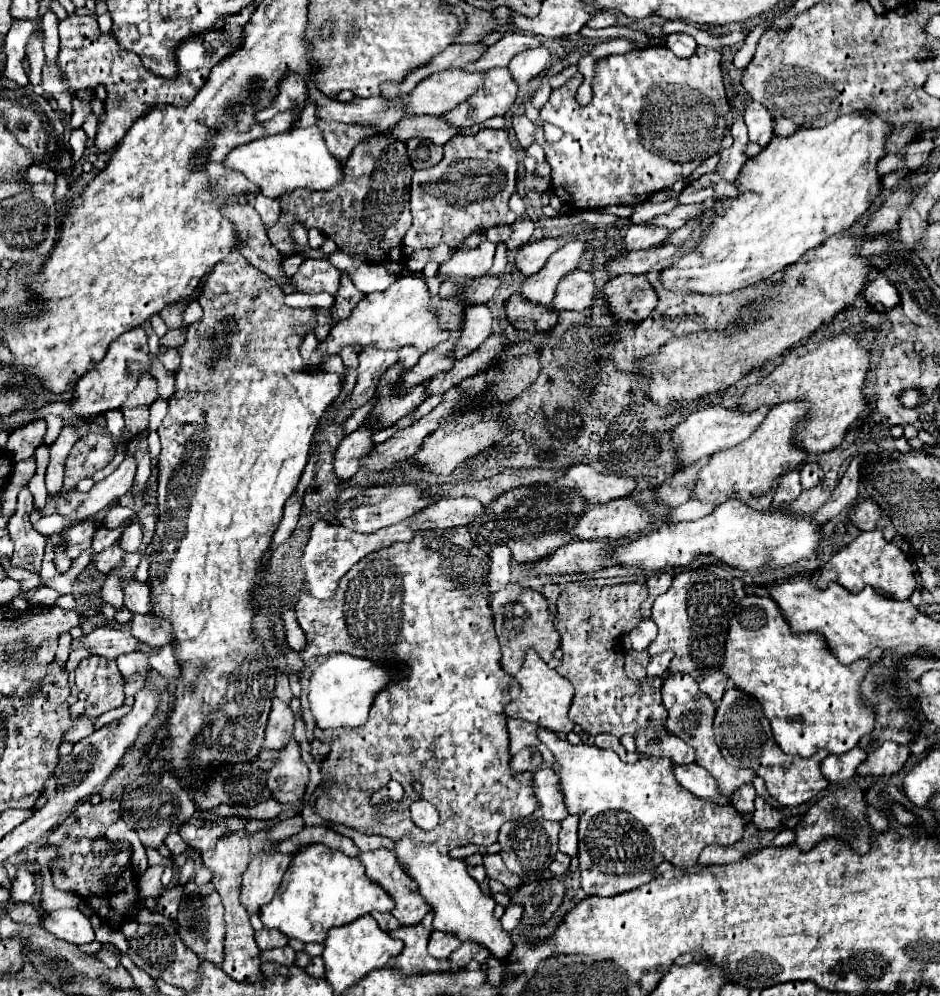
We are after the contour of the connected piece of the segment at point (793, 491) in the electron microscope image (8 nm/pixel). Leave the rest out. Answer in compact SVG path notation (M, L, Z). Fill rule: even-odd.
M794 469L794 471L788 471L784 473L780 479L778 479L778 487L776 487L776 495L774 495L774 501L772 505L780 505L780 503L792 503L802 491L802 485L800 485L800 471Z

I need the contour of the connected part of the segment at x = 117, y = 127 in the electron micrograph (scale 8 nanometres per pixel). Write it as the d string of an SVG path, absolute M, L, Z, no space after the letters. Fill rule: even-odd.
M68 15L66 19L60 21L60 73L62 73L62 81L64 85L72 91L84 91L84 89L96 89L100 83L106 87L108 91L108 99L106 99L106 115L100 117L98 121L98 133L96 133L96 147L98 149L110 149L114 145L118 145L122 141L122 137L126 135L126 131L134 125L134 121L146 113L150 107L154 107L154 103L158 103L158 89L168 83L164 77L150 73L144 65L142 59L134 53L126 53L118 47L118 43L114 41L112 35L102 35L98 29L96 19L92 17L80 17L80 15Z

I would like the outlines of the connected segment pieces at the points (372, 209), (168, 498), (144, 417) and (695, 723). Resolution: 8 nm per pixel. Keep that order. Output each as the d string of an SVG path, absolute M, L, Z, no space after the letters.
M376 133L366 141L360 141L346 161L346 183L334 191L310 191L292 189L286 191L280 201L280 219L268 227L272 245L284 253L294 255L297 243L290 235L294 223L307 230L318 229L344 253L362 253L370 263L382 263L392 275L402 277L410 271L402 265L402 235L410 229L410 179L412 165L406 151L406 141L400 141L388 133Z
M236 251L236 255L230 255L230 259L224 259L218 263L212 273L202 281L202 293L198 297L198 303L204 309L204 315L200 321L188 325L186 341L176 347L180 353L182 361L180 367L174 371L174 387L176 395L168 399L168 413L160 427L156 429L162 441L162 451L160 451L160 461L158 461L158 521L156 521L156 539L148 545L148 551L152 553L152 565L150 565L150 585L152 585L152 597L154 597L154 615L164 617L166 621L172 623L174 627L174 647L176 647L176 657L180 659L182 667L182 677L176 683L176 701L174 709L168 719L168 727L162 739L162 747L158 751L158 759L164 759L168 763L168 769L174 771L178 777L192 781L194 775L198 775L198 767L210 767L216 763L224 761L252 761L260 747L264 745L264 729L266 729L266 719L270 711L270 701L272 701L272 689L274 689L274 661L270 655L266 655L264 647L260 641L256 641L250 633L250 619L254 617L254 601L250 597L252 589L258 583L260 575L260 561L264 553L270 547L272 535L278 529L278 523L284 513L284 503L286 499L294 493L298 479L306 467L308 461L308 451L310 451L310 441L314 431L318 429L318 423L326 409L338 399L342 391L342 381L344 375L340 373L328 373L326 369L316 369L308 371L298 363L300 355L300 345L304 341L304 335L298 335L294 331L296 323L300 325L310 325L312 329L318 325L316 311L312 307L306 309L292 309L284 303L284 291L276 285L274 279L264 275L260 269L250 265L242 253Z
M132 407L132 409L128 409L128 413L132 413L132 415L126 413L124 419L127 420L127 426L129 426L132 434L137 436L148 427L149 409L148 407L144 407L144 409Z
M676 673L676 675L670 675L668 679L664 679L662 701L664 701L664 707L668 711L668 719L666 719L668 731L696 749L696 763L700 767L704 767L708 773L712 773L712 777L716 779L718 787L722 787L722 791L732 793L740 785L752 781L752 777L756 775L754 771L750 771L750 769L736 769L736 767L728 765L726 759L722 757L722 753L718 751L718 745L714 743L714 733L712 733L712 719L714 719L716 705L708 701L708 695L704 695L698 689L698 683L690 675Z

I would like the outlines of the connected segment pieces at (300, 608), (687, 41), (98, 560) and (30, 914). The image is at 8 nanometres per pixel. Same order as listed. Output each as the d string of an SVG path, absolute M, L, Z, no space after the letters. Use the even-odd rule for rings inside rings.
M452 527L446 531L418 531L414 535L412 541L404 541L404 543L392 543L386 549L374 551L370 555L366 555L364 559L360 559L342 579L340 579L340 587L334 595L334 599L328 601L320 601L314 599L311 595L302 592L295 606L296 619L302 627L302 631L308 635L308 645L302 651L302 657L326 657L326 655L334 655L334 653L350 653L362 659L370 659L370 661L378 661L378 663L390 663L392 667L400 667L400 671L408 671L406 677L398 677L392 679L392 683L382 689L372 703L370 709L370 717L362 727L342 727L334 731L334 741L330 747L330 753L326 755L324 763L322 763L322 775L324 777L332 777L334 779L334 787L330 793L322 793L316 799L316 813L326 819L326 821L334 821L334 823L342 823L348 825L360 833L366 833L368 825L374 825L374 807L370 805L368 797L374 793L374 789L380 789L382 785L386 785L390 779L398 781L404 787L404 795L406 795L406 803L412 803L414 799L426 799L430 801L438 811L440 811L440 827L436 827L434 831L422 831L420 827L416 827L410 819L410 813L394 813L392 817L386 819L386 825L378 825L378 835L396 839L398 835L404 835L406 831L410 831L414 835L414 839L424 841L424 843L438 843L442 853L450 853L456 847L474 843L474 845L492 845L498 839L498 829L502 823L510 821L510 819L520 819L530 815L534 809L538 809L538 801L532 797L530 791L530 779L532 773L514 773L508 767L510 755L508 755L508 731L506 731L506 715L504 715L504 705L510 703L510 699L518 697L518 681L514 677L510 677L506 671L502 671L502 667L498 665L498 655L500 655L500 645L494 633L494 625L492 625L492 611L488 605L488 573L490 573L490 557L486 551L482 551L470 537L468 527ZM418 781L422 783L422 793L414 793L412 783Z
M672 33L666 39L666 45L674 51L678 57L690 57L696 51L696 41L688 33Z
M116 541L108 549L104 549L100 553L94 553L92 561L94 561L94 565L100 573L110 575L124 561L124 555L126 555L126 551L120 547L120 541Z
M8 903L4 909L6 909L6 915L16 923L36 925L40 921L38 911L30 903Z

